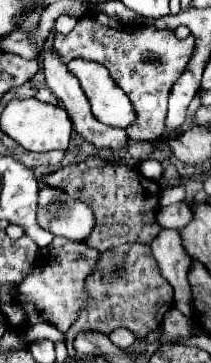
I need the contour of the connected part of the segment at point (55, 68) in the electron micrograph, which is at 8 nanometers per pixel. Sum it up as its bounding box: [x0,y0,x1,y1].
[44,50,128,152]

